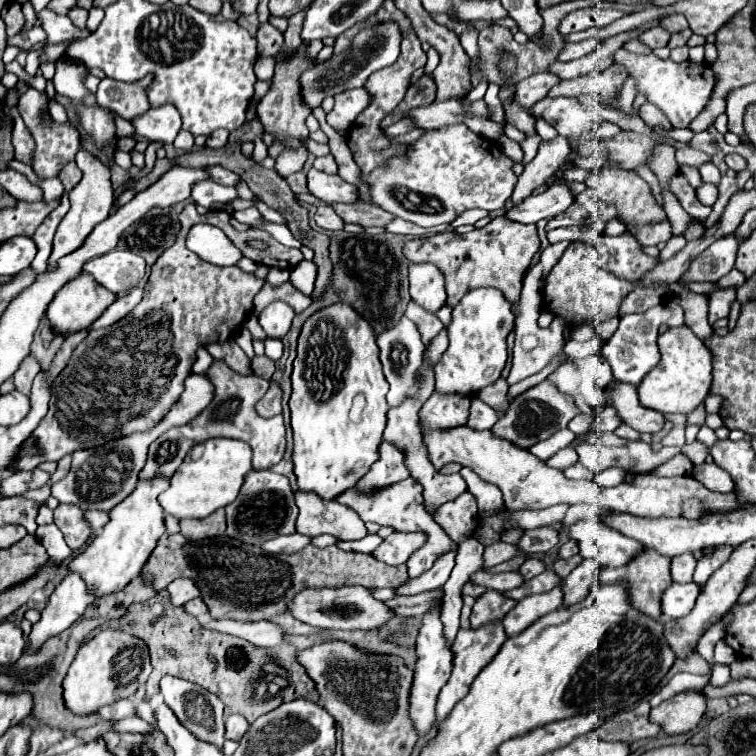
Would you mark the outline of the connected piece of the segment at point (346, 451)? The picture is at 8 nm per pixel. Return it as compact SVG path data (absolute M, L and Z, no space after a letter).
M335 303L335 307L325 307L311 315L299 335L291 383L293 393L289 407L293 429L293 473L297 477L297 487L299 491L315 493L325 501L333 501L353 487L379 459L379 445L387 423L387 381L383 379L379 349L371 325L361 315L355 315L345 303Z

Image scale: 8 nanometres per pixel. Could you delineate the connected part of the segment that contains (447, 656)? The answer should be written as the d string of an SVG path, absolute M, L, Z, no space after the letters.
M439 609L423 615L423 627L417 637L417 663L413 669L413 683L409 691L409 719L419 737L425 737L435 721L435 699L451 675L451 647L443 639L443 625L439 621Z

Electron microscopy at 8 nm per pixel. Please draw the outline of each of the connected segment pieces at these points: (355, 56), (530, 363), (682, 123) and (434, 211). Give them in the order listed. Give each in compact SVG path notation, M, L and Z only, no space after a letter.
M385 21L379 23L375 27L365 27L361 29L353 41L351 47L341 53L341 55L331 55L331 59L327 59L325 63L313 63L311 69L307 69L301 77L299 77L299 85L301 85L301 99L305 101L305 105L313 111L315 107L321 105L321 101L325 97L335 97L341 91L347 89L355 89L355 87L363 87L367 77L383 67L389 67L397 61L399 57L399 45L401 45L403 33L397 27L395 21Z
M561 241L555 245L549 245L547 249L543 249L541 259L535 267L529 269L525 281L523 281L523 291L521 291L521 299L517 305L517 319L515 319L515 347L513 347L513 361L511 361L511 371L507 377L507 385L513 385L533 373L539 373L557 353L563 351L563 332L565 329L565 320L561 317L555 317L547 329L541 329L537 325L537 319L541 315L541 307L543 307L543 285L545 285L545 277L549 275L549 271L553 269L553 265L559 261L559 257L563 255L563 251L571 245L571 241Z
M619 49L613 55L615 63L623 63L627 71L641 71L635 73L633 77L637 79L637 87L641 93L647 93L647 101L655 103L673 123L673 127L687 127L701 111L707 107L717 79L709 63L695 63L691 59L683 63L675 63L673 59L659 59L655 55L635 55L625 49Z
M457 123L423 133L417 141L409 143L405 155L393 155L371 173L361 173L361 181L369 185L371 199L385 211L421 227L435 227L443 223L453 223L463 211L469 209L503 209L517 183L513 165L515 161L509 159L495 141L469 131L469 127L463 123Z

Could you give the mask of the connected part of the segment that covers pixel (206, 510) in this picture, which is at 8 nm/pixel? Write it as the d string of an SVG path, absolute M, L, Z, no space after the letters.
M209 439L203 443L203 451L197 461L187 457L181 463L181 467L173 473L171 487L169 491L163 491L159 495L159 503L169 515L177 519L185 517L205 519L219 507L225 507L235 501L243 485L243 477L249 471L251 471L251 449L247 447L247 443L235 439Z

